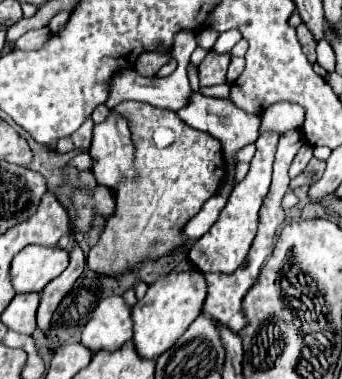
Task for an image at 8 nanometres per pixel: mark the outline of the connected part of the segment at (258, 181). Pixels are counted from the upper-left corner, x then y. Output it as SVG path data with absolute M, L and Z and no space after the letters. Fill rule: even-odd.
M263 132L259 136L259 140L255 142L257 152L255 158L251 160L251 170L245 176L245 180L241 180L225 210L221 212L217 224L213 224L213 228L199 238L187 252L187 260L201 272L221 272L221 274L231 274L235 272L243 260L249 254L249 248L253 244L253 238L257 234L257 224L259 224L259 208L263 204L263 198L269 192L269 184L271 184L271 168L273 168L273 160L275 160L275 150L277 150L277 140L279 134L277 132Z

